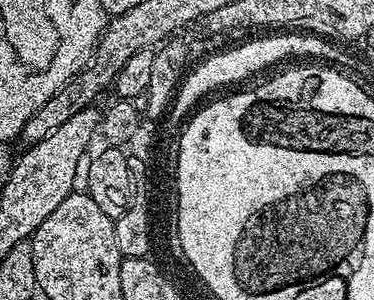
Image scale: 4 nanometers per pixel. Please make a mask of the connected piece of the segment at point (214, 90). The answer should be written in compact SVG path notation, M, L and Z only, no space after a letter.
M262 34L259 40L250 40L247 44L238 44L227 52L218 52L215 56L207 58L203 64L191 67L185 73L184 79L168 109L168 121L174 130L181 129L187 119L194 115L199 108L207 105L212 100L219 99L233 93L239 86L245 85L249 76L259 75L259 65L269 64L279 56L287 53L321 53L322 56L334 57L335 45L331 41L309 34L278 34L282 36L270 36L274 34Z

